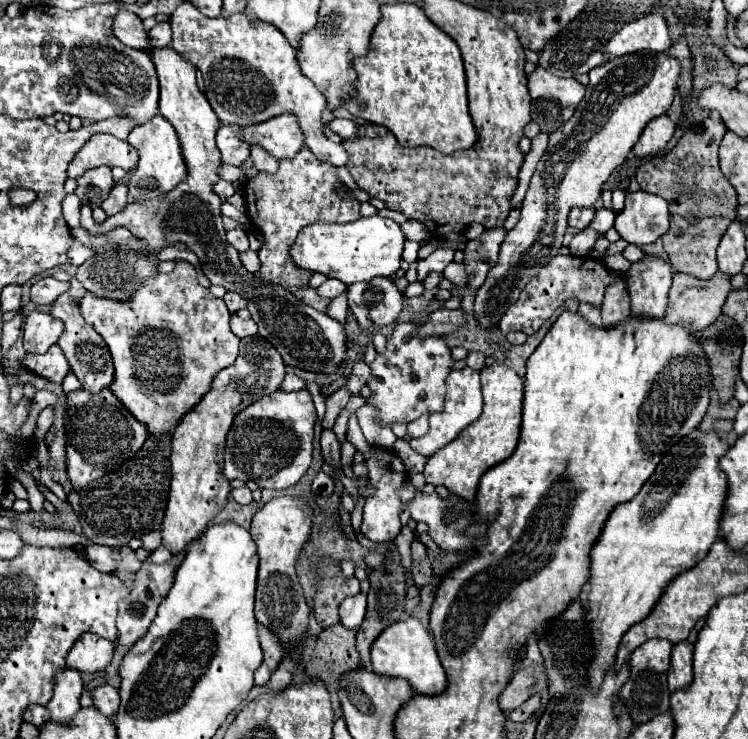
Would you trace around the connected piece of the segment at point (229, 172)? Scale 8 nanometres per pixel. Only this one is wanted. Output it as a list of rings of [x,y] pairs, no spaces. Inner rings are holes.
[[[222,164],[220,166],[220,172],[218,172],[218,176],[222,178],[222,180],[228,180],[228,182],[232,182],[232,180],[248,180],[250,176],[254,176],[258,170],[256,168],[248,168],[248,170],[242,170],[240,166],[228,166],[228,164]]]

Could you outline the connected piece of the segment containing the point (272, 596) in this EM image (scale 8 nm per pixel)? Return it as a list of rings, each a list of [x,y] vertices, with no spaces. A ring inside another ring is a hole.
[[[278,496],[272,498],[252,518],[250,534],[258,546],[258,586],[256,586],[256,620],[272,628],[284,644],[298,642],[308,626],[308,606],[294,570],[296,558],[312,532],[312,508],[304,498]]]

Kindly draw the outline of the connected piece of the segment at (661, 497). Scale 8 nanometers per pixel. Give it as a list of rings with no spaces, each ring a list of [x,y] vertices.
[[[700,428],[684,436],[656,466],[654,474],[646,480],[642,490],[630,502],[622,502],[608,516],[598,542],[592,548],[592,576],[590,576],[590,594],[584,602],[588,606],[588,622],[594,640],[596,656],[590,664],[590,684],[596,688],[602,684],[602,676],[612,666],[616,658],[616,648],[622,640],[622,634],[636,622],[644,620],[648,612],[658,602],[662,590],[672,578],[680,572],[698,564],[716,542],[720,534],[722,510],[728,498],[728,478],[720,470],[720,458],[730,450],[730,446],[720,438],[718,432],[702,432]]]

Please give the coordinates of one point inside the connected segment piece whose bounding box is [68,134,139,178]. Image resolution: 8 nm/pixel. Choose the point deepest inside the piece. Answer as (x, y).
(103, 150)

